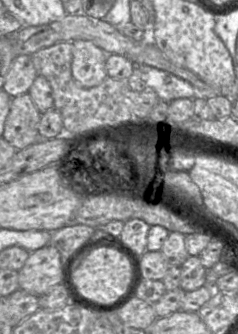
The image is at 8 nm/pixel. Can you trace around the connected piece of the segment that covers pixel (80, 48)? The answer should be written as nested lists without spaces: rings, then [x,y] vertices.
[[[76,40],[71,43],[73,79],[85,89],[99,86],[107,78],[105,67],[107,54],[87,40]]]

